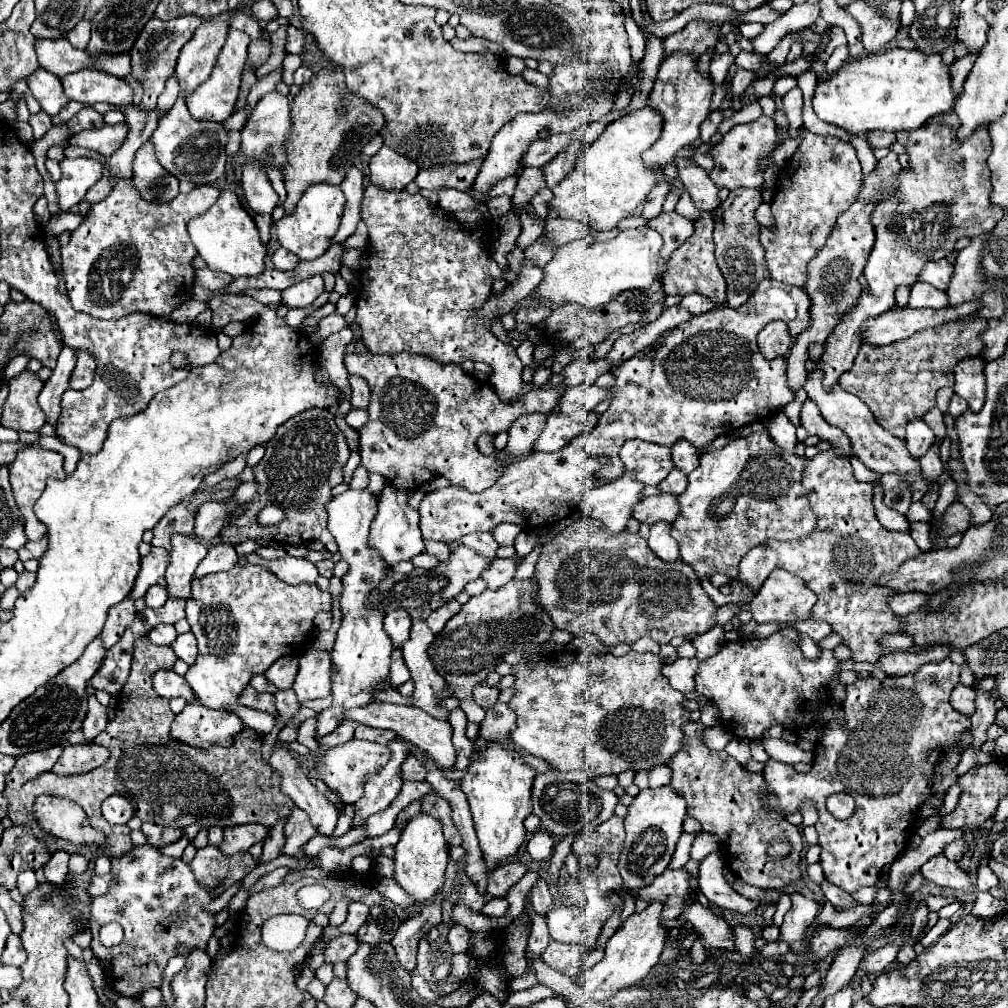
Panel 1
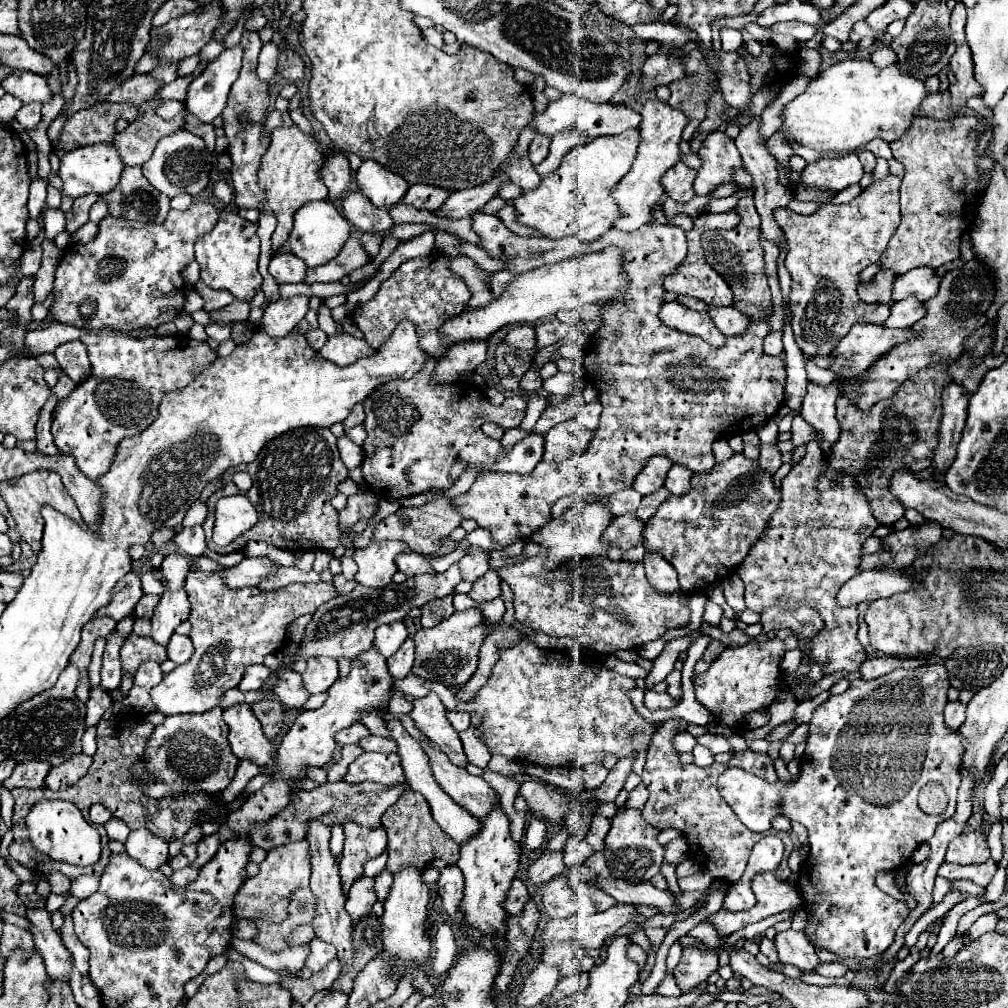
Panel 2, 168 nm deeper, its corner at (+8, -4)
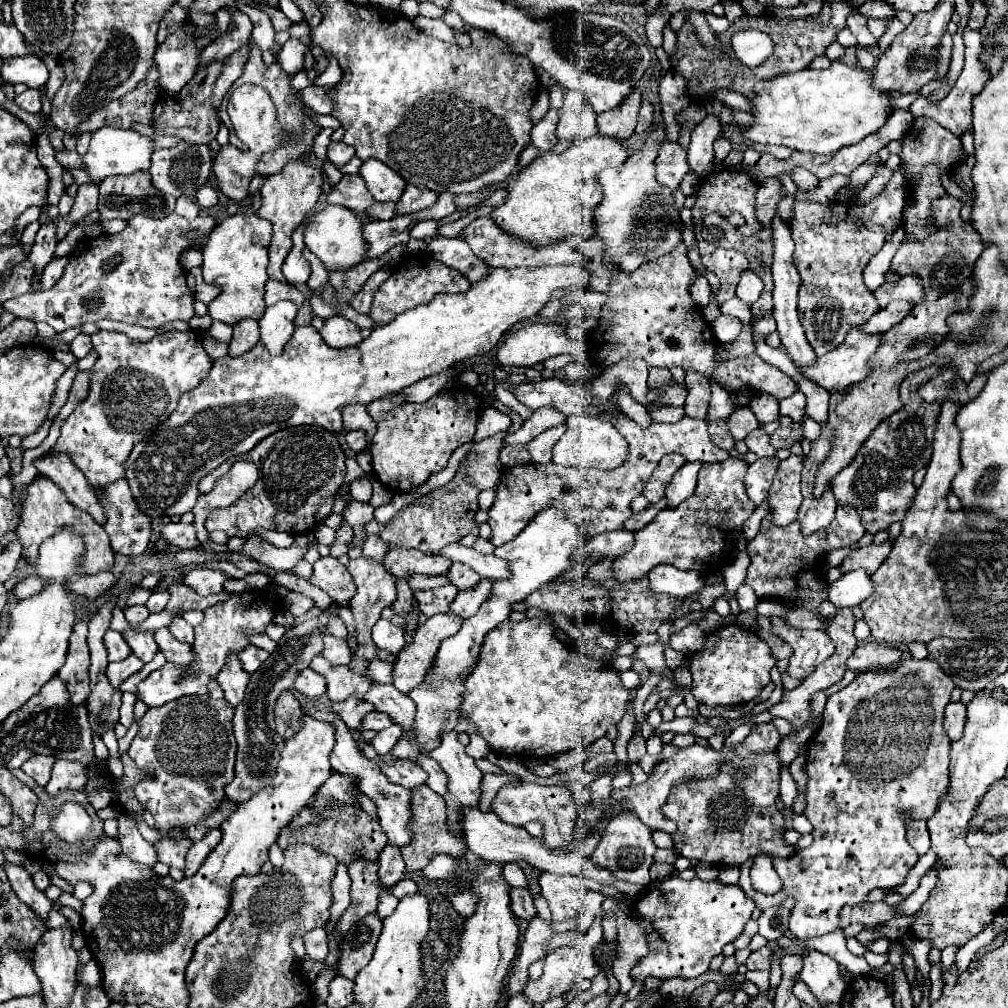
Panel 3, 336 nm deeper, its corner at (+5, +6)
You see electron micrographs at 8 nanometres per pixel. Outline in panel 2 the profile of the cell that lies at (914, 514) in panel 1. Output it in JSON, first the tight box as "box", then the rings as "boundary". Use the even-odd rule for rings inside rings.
{"box":[791,415,815,447],"boundary":[[[795,415],[795,417],[793,417],[791,435],[793,435],[791,441],[793,441],[795,447],[799,447],[799,445],[807,445],[809,441],[815,439],[815,435],[813,435],[813,427],[811,427],[807,421],[803,421],[801,415]]]}

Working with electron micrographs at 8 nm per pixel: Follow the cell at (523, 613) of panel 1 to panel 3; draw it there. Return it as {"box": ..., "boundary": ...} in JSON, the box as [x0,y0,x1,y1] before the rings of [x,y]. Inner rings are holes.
{"box":[394,613,464,693],"boundary":[[[442,613],[422,623],[414,635],[414,643],[398,653],[398,663],[394,665],[394,687],[402,693],[418,687],[434,667],[440,643],[458,633],[462,621],[464,619],[458,615]]]}

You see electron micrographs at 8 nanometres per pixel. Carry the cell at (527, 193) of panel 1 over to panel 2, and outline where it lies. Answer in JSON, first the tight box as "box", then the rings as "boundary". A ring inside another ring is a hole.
{"box":[497,181,521,201],"boundary":[[[505,181],[505,183],[499,187],[499,193],[497,193],[497,197],[501,197],[503,201],[513,201],[513,199],[517,199],[519,195],[521,195],[521,187],[515,185],[515,183],[511,183],[511,181]]]}

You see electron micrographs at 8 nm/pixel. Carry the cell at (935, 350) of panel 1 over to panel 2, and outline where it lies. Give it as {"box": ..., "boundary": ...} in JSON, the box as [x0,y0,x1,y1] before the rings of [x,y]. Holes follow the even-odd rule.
{"box":[825,363,951,525],"boundary":[[[933,363],[919,371],[913,381],[909,379],[893,395],[893,399],[877,403],[871,411],[861,411],[845,395],[837,399],[837,419],[841,423],[841,435],[831,449],[829,467],[825,471],[829,481],[837,481],[839,475],[851,477],[859,491],[867,497],[875,519],[881,525],[893,525],[905,517],[905,507],[889,493],[889,481],[895,471],[925,471],[931,467],[931,451],[935,449],[935,431],[939,425],[941,391],[951,381],[947,379],[947,363]]]}

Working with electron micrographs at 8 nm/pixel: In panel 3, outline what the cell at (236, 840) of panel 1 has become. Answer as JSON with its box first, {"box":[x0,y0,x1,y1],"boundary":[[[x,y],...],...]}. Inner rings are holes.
{"box":[184,829,222,877],"boundary":[[[210,829],[210,833],[206,833],[206,837],[192,843],[192,847],[186,853],[186,867],[184,867],[186,877],[190,877],[190,875],[194,875],[198,871],[198,867],[208,857],[208,853],[220,843],[220,837],[222,837],[220,829]]]}

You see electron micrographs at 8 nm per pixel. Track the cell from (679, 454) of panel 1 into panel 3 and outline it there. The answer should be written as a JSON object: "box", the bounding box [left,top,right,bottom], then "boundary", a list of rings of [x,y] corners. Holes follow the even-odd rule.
{"box":[666,463,700,507],"boundary":[[[686,463],[678,473],[674,473],[670,485],[666,487],[666,497],[668,497],[668,507],[680,505],[684,499],[688,499],[694,493],[696,487],[696,475],[700,471],[700,463]]]}

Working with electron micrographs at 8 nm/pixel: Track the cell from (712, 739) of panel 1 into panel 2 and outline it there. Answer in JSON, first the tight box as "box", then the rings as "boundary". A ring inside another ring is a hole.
{"box":[673,731,697,753],"boundary":[[[687,731],[677,733],[677,735],[673,737],[673,747],[675,747],[675,751],[679,751],[679,753],[683,753],[683,751],[693,751],[695,745],[697,745],[697,739],[695,739],[693,735],[689,735]]]}

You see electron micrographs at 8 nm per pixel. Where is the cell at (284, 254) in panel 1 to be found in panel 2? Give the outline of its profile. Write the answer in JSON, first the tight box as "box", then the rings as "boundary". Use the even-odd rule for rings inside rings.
{"box":[269,251,307,285],"boundary":[[[289,251],[275,253],[271,257],[271,263],[269,263],[269,273],[273,275],[273,279],[279,285],[283,285],[283,283],[303,283],[305,271],[307,271],[307,265],[303,263],[303,259],[299,259],[297,255],[293,255]]]}

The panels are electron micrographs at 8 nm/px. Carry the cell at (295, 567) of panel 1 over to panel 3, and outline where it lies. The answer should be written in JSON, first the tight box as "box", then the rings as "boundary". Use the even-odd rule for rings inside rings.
{"box":[182,569,230,595],"boundary":[[[192,569],[182,577],[184,585],[190,585],[194,591],[198,591],[200,595],[216,595],[224,589],[224,583],[230,577],[218,569]]]}

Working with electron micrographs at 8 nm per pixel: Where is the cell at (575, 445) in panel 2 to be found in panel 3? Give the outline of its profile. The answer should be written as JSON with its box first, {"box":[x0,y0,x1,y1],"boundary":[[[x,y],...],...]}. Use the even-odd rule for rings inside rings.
{"box":[552,415,626,469],"boundary":[[[570,415],[566,419],[566,433],[558,439],[558,443],[552,449],[552,461],[564,467],[596,467],[596,469],[614,469],[624,463],[626,459],[626,439],[612,427],[610,421],[590,415]]]}

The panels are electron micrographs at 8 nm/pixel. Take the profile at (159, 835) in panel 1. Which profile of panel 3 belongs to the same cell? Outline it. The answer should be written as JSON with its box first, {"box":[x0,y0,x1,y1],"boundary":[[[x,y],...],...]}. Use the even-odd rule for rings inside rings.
{"box":[118,815,158,867],"boundary":[[[120,815],[118,823],[120,823],[120,827],[118,827],[118,831],[120,831],[118,841],[122,843],[124,855],[128,855],[132,861],[140,861],[140,863],[146,863],[146,865],[152,867],[158,861],[158,855],[156,855],[154,845],[148,843],[140,835],[136,823],[128,815]]]}

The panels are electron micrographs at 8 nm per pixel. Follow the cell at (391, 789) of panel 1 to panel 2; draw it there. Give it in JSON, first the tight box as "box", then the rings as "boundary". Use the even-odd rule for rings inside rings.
{"box":[339,823,387,895],"boundary":[[[345,823],[343,831],[345,831],[345,849],[343,859],[339,863],[339,875],[345,895],[349,895],[351,885],[363,877],[365,861],[385,851],[387,833],[383,827],[367,831],[367,827],[359,827],[357,823]]]}

